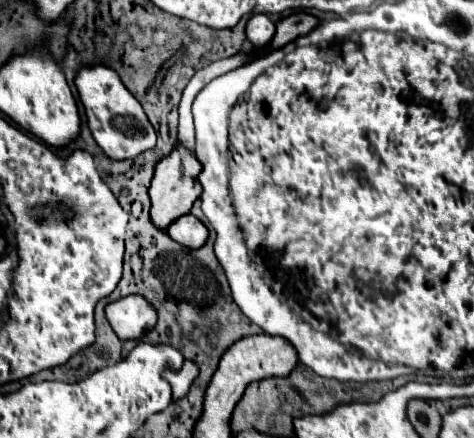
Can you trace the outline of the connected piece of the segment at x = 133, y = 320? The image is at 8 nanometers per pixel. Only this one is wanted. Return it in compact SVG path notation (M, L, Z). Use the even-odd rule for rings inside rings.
M128 295L110 303L106 317L122 341L140 339L158 321L156 307L142 295Z

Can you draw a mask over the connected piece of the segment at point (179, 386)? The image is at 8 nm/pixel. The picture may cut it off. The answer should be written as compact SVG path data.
M184 361L184 365L178 369L178 371L170 371L166 373L166 379L168 383L172 385L172 393L174 393L174 399L182 399L184 393L188 393L192 381L198 377L198 365L194 361Z

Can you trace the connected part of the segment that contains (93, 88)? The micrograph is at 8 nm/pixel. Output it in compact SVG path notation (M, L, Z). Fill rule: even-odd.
M96 65L96 69L80 69L80 73L76 75L76 87L86 109L88 127L96 143L108 157L130 159L156 145L156 131L150 125L142 105L124 87L114 69L108 69L104 65Z

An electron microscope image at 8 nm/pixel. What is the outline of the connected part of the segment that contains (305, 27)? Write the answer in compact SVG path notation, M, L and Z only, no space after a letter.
M292 13L276 23L276 33L266 45L266 51L276 51L286 43L292 43L300 35L308 35L318 25L318 19L308 13Z

